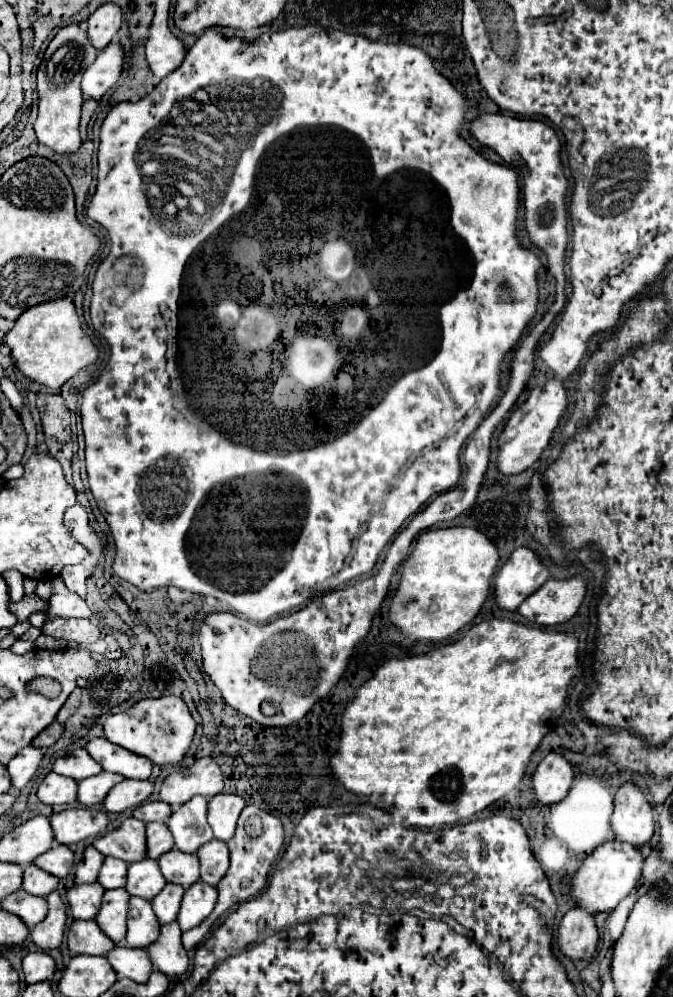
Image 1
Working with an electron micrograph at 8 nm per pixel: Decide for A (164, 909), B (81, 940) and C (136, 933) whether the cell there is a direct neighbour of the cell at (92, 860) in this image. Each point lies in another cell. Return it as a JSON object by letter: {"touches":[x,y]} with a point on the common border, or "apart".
{"A":"apart","B":"apart","C":"apart"}

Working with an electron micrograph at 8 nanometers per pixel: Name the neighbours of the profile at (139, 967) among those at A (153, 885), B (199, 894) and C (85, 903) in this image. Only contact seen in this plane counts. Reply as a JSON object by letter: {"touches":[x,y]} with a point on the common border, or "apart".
{"A":"apart","B":"apart","C":"apart"}

